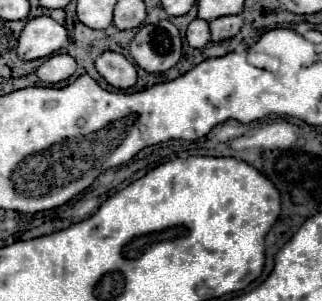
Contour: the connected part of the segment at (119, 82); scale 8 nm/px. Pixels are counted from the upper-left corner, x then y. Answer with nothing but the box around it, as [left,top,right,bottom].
[96,52,138,90]

